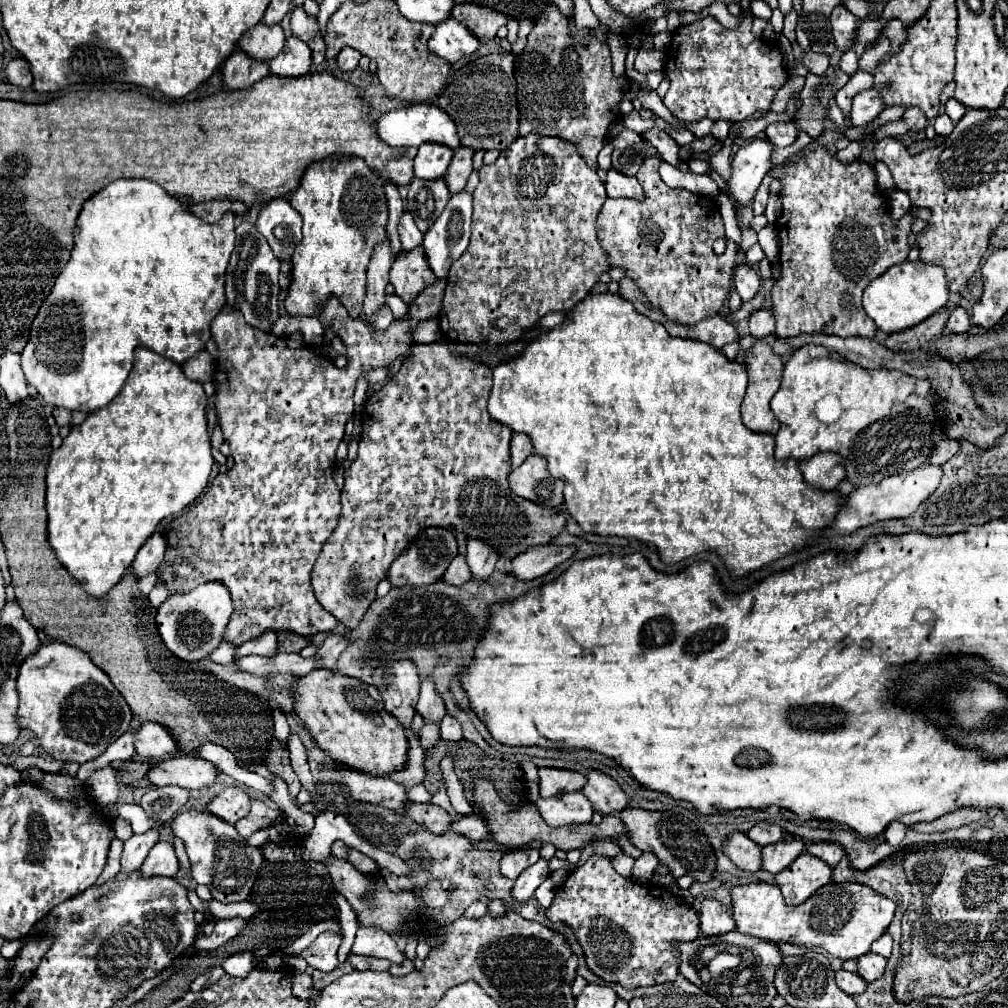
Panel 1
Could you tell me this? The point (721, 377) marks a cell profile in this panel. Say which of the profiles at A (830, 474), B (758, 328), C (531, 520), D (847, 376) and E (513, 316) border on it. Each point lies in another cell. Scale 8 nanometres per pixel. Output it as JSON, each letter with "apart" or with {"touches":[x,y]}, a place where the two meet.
{"A":{"touches":[809,483]},"B":"apart","C":{"touches":[488,410]},"D":{"touches":[781,459]},"E":{"touches":[579,301]}}

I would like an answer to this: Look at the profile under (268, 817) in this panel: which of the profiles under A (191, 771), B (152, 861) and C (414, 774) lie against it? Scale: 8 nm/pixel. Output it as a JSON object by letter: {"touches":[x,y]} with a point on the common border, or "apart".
{"A":"apart","B":"apart","C":"apart"}

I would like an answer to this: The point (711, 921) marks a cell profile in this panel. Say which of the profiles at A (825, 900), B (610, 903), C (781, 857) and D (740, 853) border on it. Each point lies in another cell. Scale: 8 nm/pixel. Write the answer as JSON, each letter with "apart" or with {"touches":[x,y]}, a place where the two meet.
{"A":{"touches":[733,919]},"B":{"touches":[699,923]},"C":"apart","D":"apart"}

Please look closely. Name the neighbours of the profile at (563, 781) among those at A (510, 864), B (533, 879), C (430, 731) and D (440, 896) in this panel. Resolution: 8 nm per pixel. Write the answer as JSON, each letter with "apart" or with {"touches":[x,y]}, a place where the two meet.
{"A":"apart","B":"apart","C":"apart","D":"apart"}

